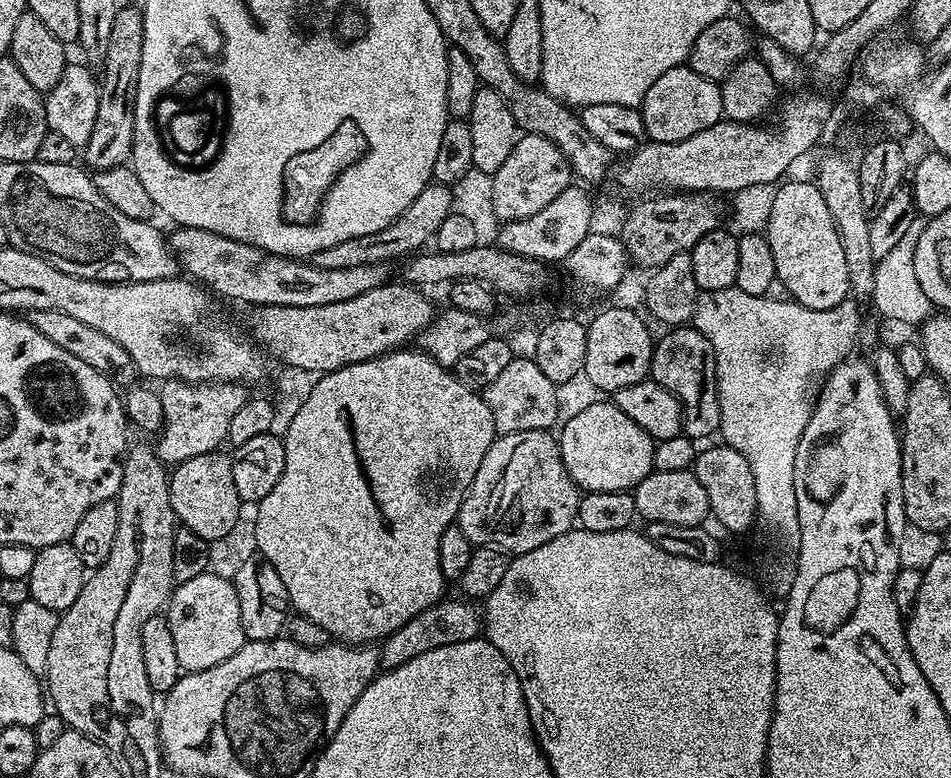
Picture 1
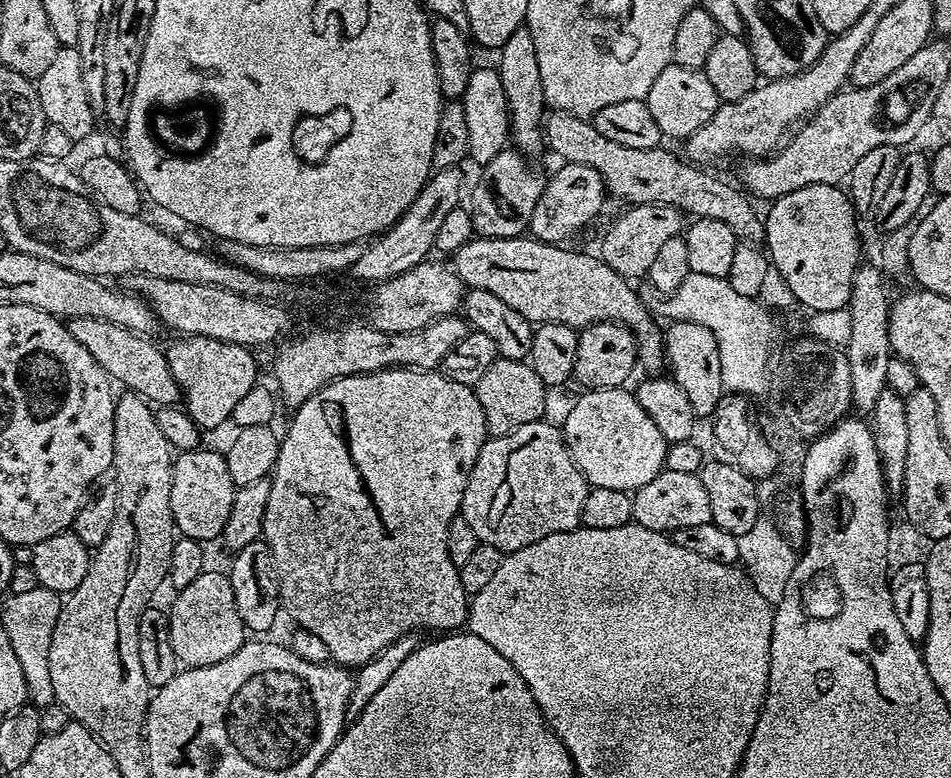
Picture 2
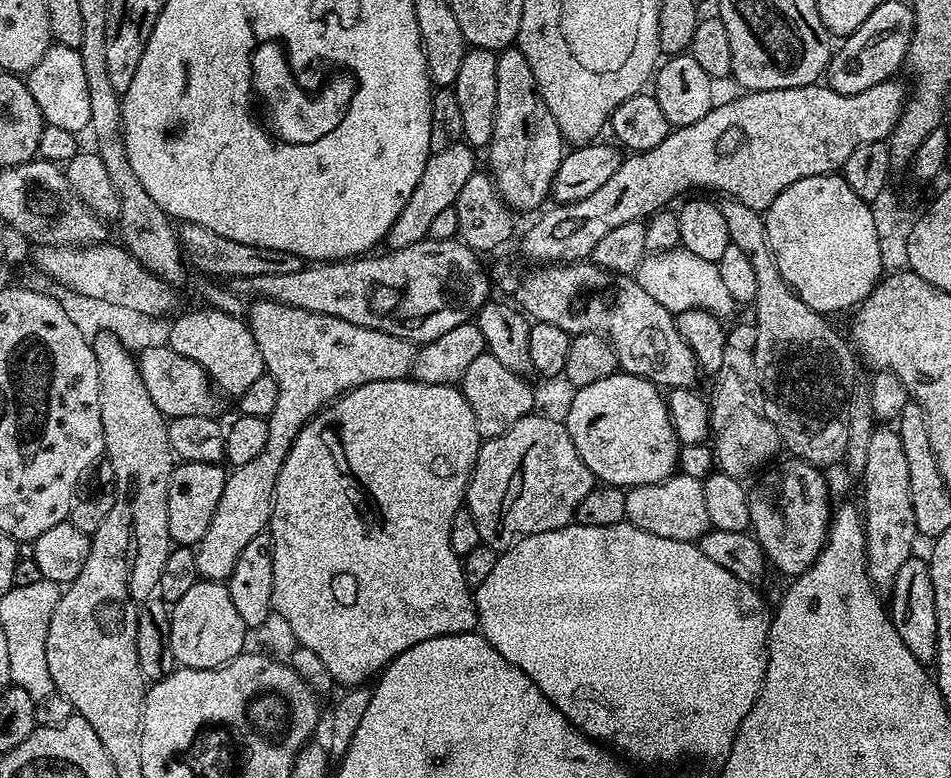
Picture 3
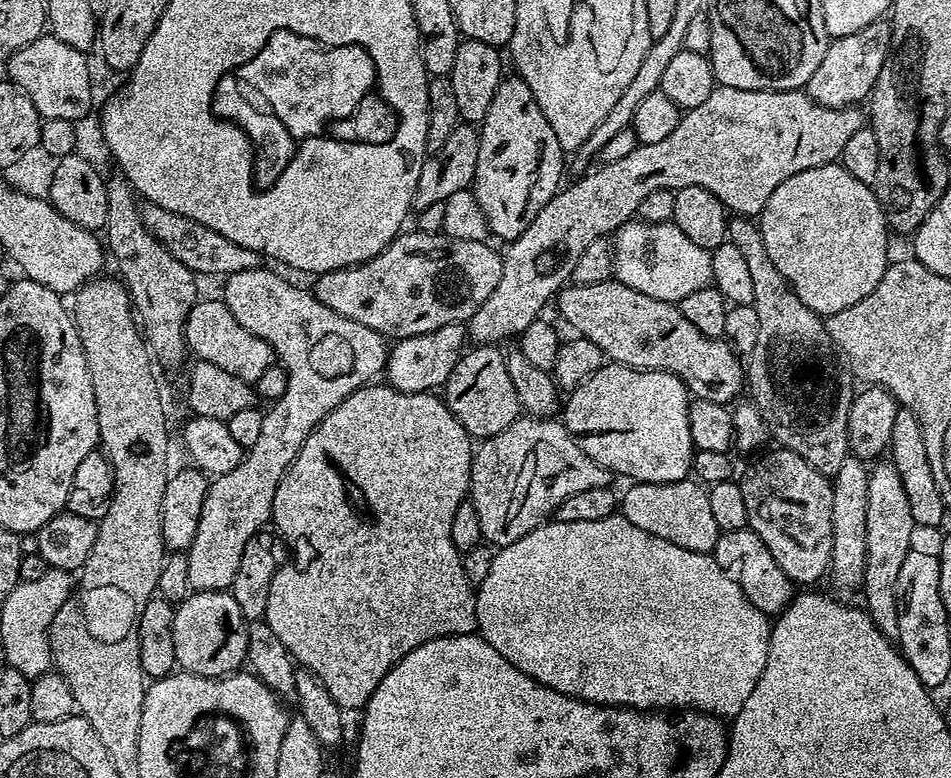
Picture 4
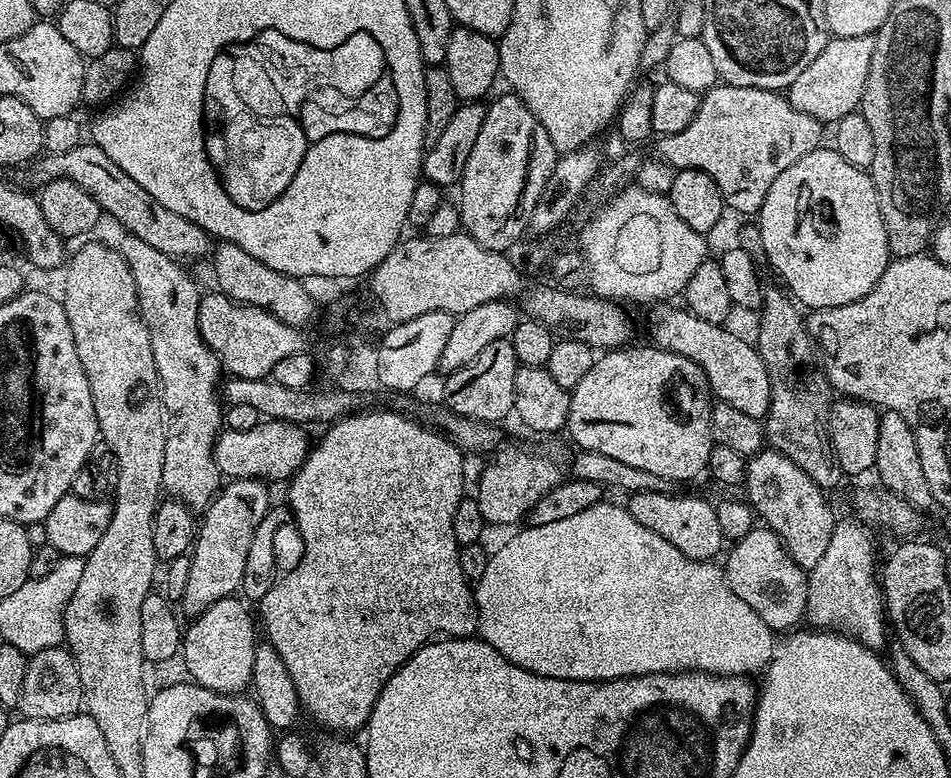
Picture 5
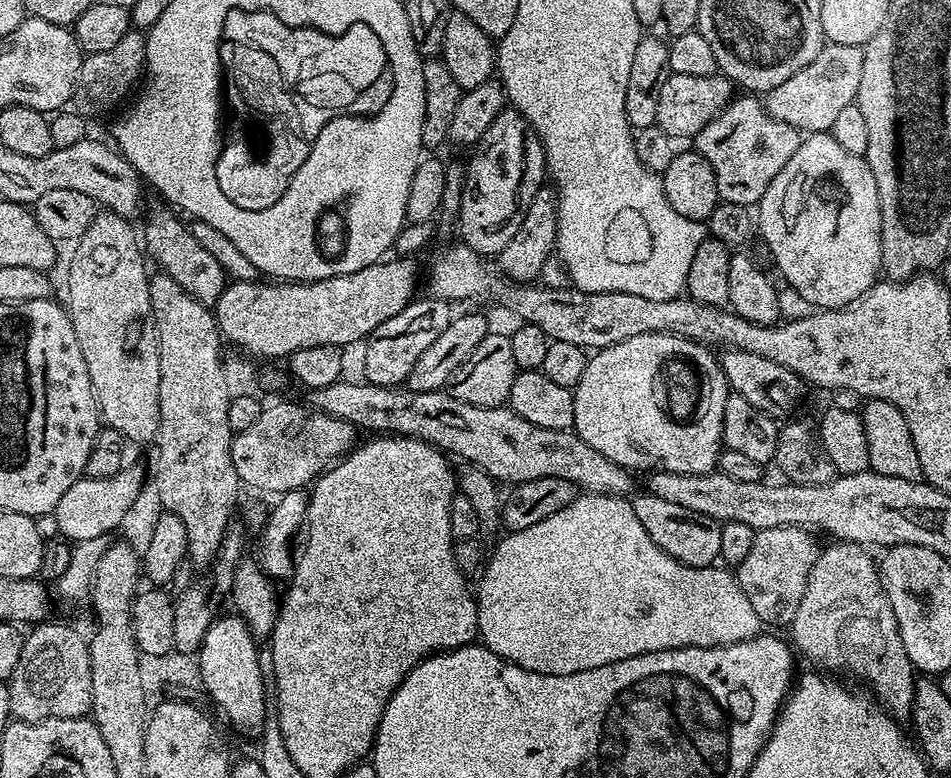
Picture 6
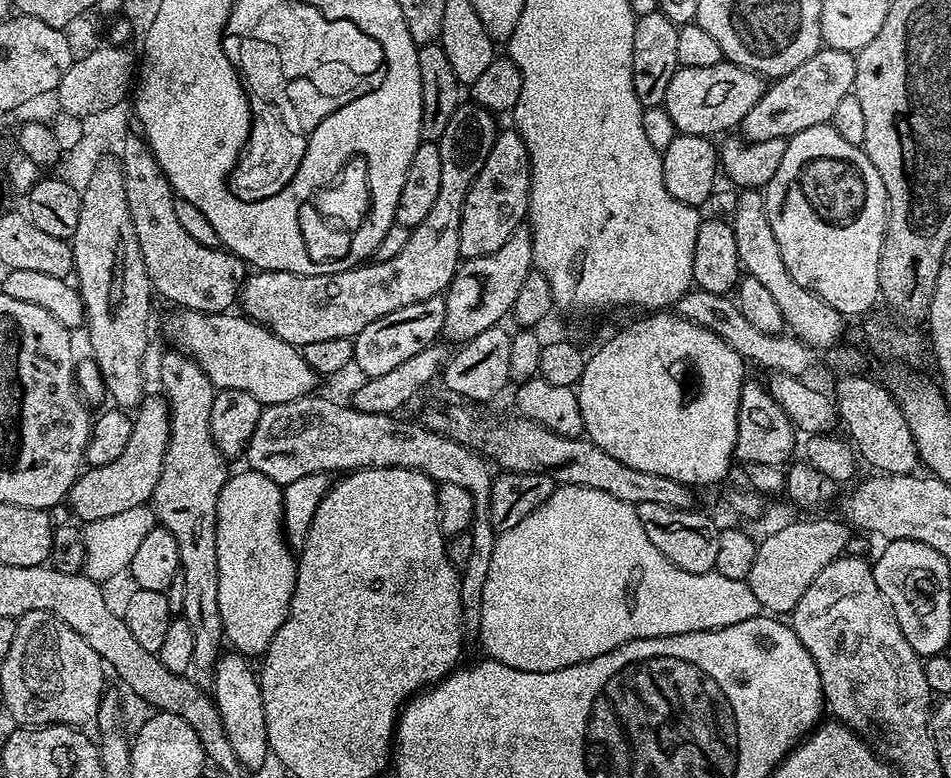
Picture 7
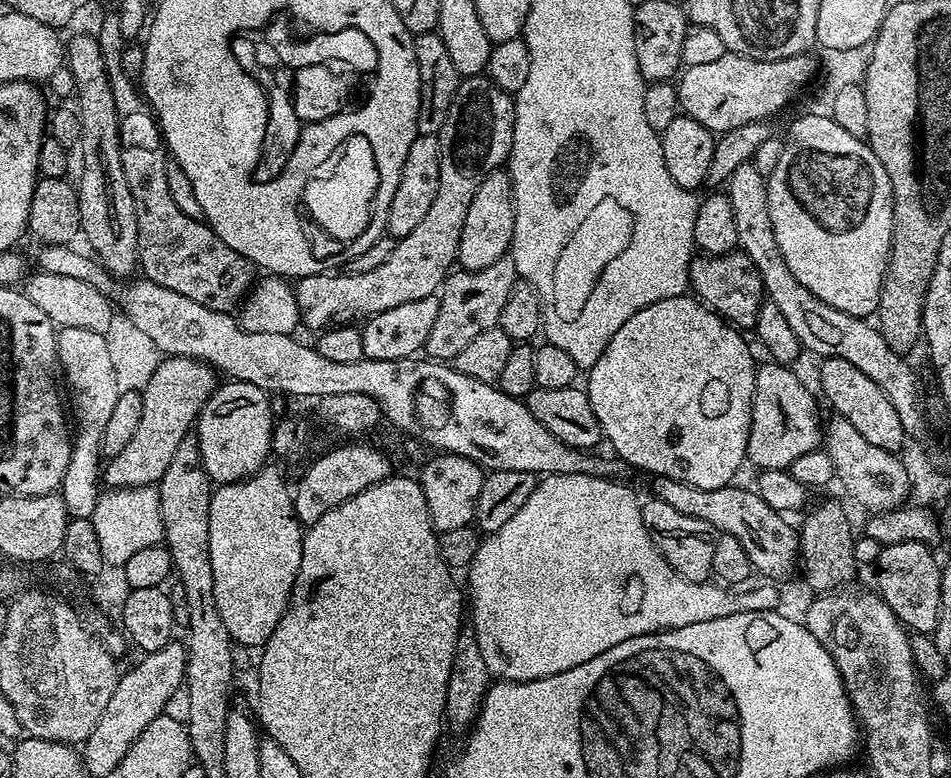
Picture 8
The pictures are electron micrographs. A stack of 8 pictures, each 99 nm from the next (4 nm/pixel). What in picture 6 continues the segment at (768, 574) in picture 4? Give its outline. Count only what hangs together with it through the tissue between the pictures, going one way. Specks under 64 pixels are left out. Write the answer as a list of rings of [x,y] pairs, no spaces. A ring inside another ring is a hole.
[[[791,524],[762,528],[757,531],[754,546],[750,546],[750,554],[742,558],[734,575],[742,594],[750,598],[750,606],[754,606],[754,614],[765,625],[791,625],[794,614],[798,610],[798,602],[802,602],[804,585],[808,583],[808,575],[818,555],[816,540],[807,528],[798,528]]]

